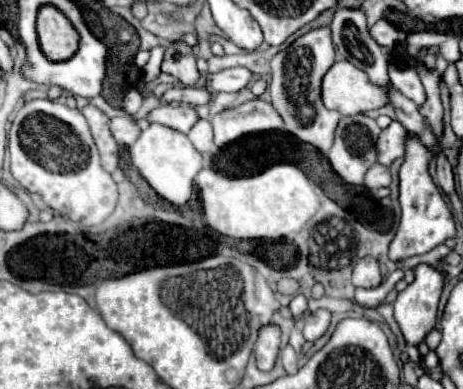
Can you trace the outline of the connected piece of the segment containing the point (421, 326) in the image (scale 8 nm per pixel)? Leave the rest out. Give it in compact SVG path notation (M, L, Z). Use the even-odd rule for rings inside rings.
M417 265L415 281L405 291L401 291L397 301L393 303L393 307L395 307L395 321L399 323L399 329L401 329L407 345L415 345L417 347L419 343L423 343L427 333L435 327L441 289L443 289L443 273L433 269L433 267L429 267L429 265Z

